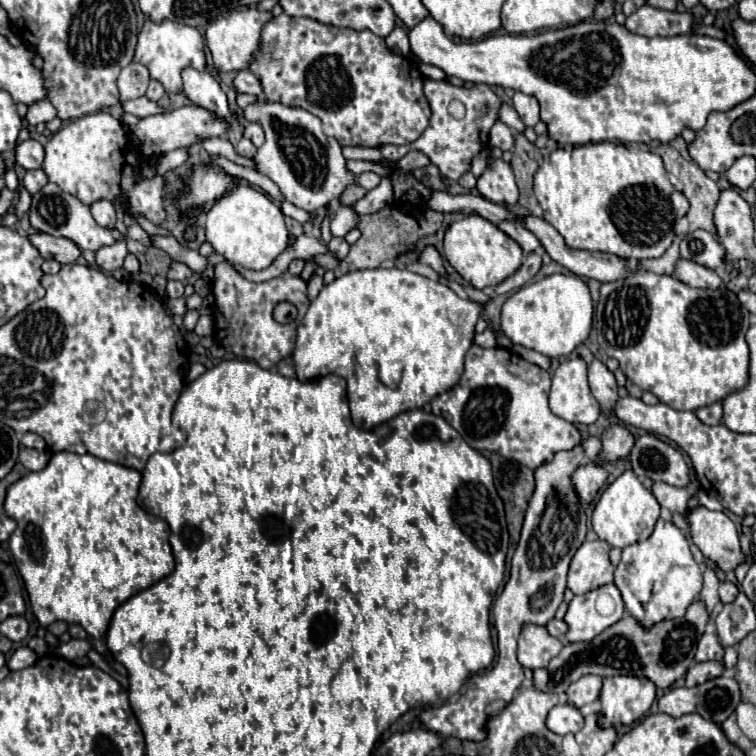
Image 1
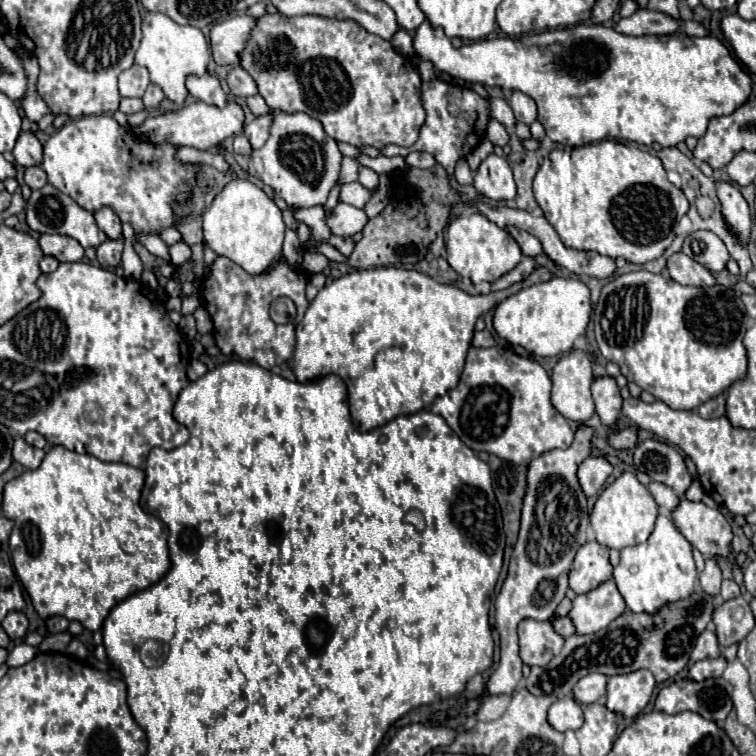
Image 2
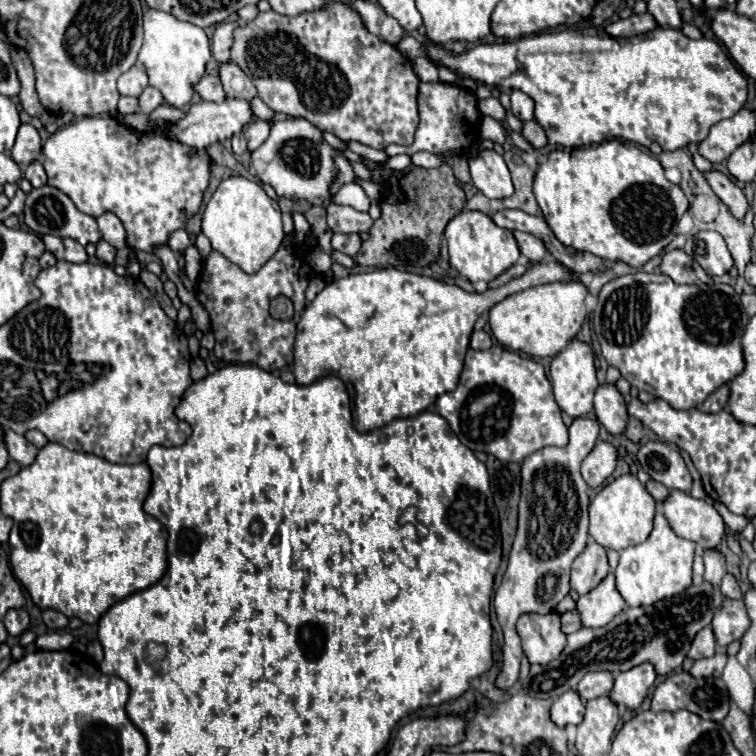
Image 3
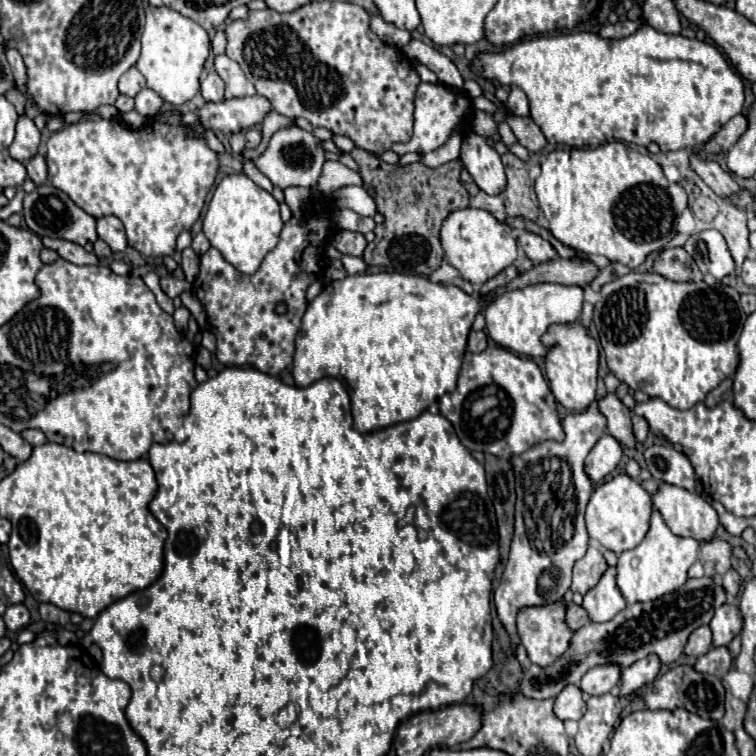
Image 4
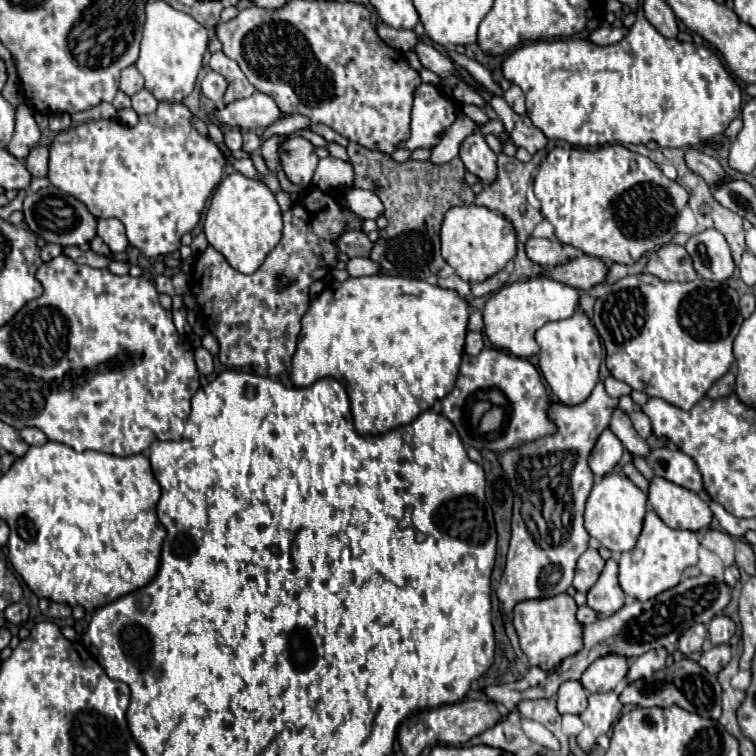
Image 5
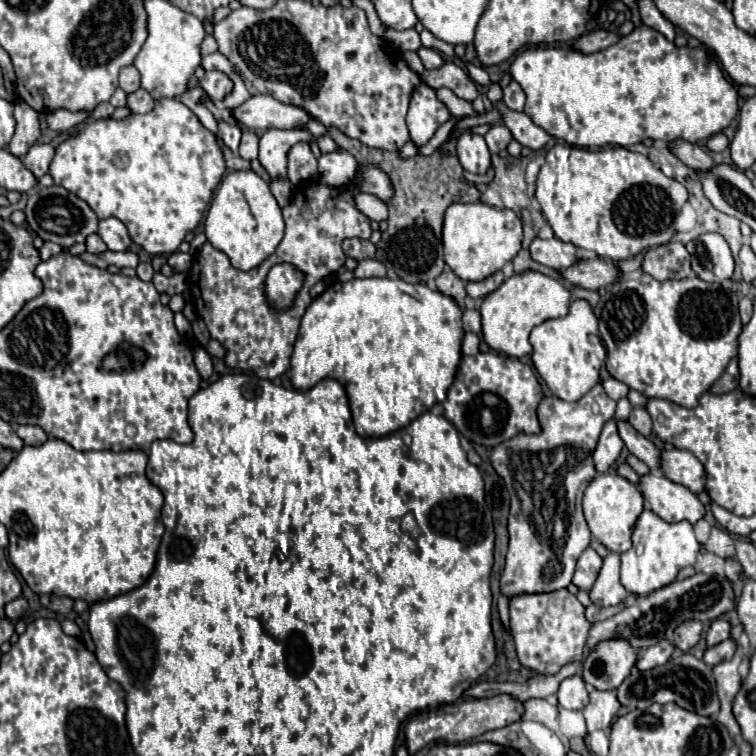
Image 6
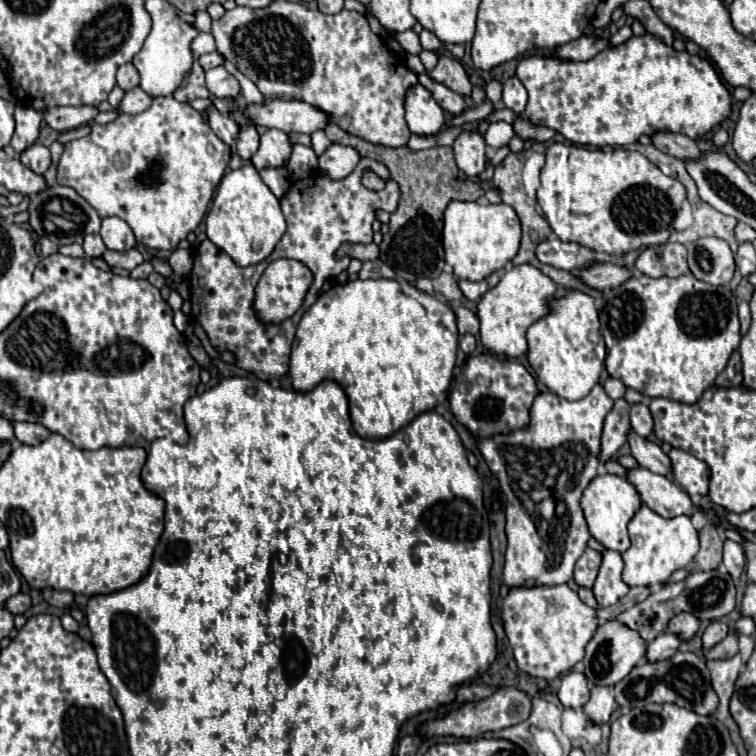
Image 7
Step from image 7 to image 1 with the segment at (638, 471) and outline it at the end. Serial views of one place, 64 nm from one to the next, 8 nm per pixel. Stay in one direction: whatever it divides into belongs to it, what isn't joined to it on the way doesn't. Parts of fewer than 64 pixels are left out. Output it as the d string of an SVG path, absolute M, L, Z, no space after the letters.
M696 506L686 514L686 524L692 542L700 548L704 558L720 566L724 572L734 570L744 560L738 530L724 512L712 512L704 506Z

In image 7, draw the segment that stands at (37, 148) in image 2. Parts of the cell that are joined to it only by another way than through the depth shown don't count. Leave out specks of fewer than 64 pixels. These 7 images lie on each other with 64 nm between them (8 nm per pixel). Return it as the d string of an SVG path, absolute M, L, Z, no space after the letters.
M18 106L14 112L14 120L16 120L16 130L14 130L10 146L16 152L22 152L36 142L40 122L42 122L42 112L34 110L30 106Z

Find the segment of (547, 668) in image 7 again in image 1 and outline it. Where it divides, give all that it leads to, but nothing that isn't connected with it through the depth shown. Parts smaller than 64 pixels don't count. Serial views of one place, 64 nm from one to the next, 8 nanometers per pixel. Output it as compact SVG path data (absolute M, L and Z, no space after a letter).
M524 624L518 638L518 662L524 668L546 668L548 662L560 654L562 640L548 634L546 626Z

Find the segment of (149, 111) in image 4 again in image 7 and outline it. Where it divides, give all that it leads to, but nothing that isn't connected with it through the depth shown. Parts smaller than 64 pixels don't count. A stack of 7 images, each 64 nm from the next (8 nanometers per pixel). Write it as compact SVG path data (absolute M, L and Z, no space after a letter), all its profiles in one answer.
M140 86L128 90L118 106L118 114L140 114L148 110L152 104L152 96L148 96Z

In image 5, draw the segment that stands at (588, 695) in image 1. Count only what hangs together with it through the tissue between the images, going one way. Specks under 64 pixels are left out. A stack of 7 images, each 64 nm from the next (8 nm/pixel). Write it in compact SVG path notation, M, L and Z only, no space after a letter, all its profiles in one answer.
M602 656L586 668L580 682L588 692L610 692L626 680L626 674L628 660L624 660L624 656Z

